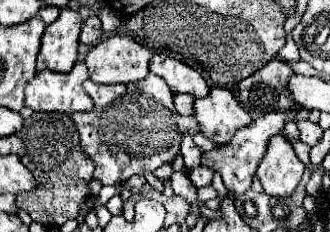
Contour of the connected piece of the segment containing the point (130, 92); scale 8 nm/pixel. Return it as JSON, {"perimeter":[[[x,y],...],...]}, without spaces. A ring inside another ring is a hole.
{"perimeter":[[[148,73],[140,83],[116,87],[96,85],[88,79],[84,81],[84,91],[94,99],[94,109],[72,117],[80,131],[84,153],[96,163],[94,179],[102,185],[112,185],[132,175],[144,175],[156,171],[162,163],[172,163],[180,149],[182,133],[198,133],[196,119],[182,117],[174,111],[172,91],[164,85],[164,79],[154,73]]]}

